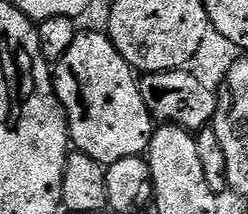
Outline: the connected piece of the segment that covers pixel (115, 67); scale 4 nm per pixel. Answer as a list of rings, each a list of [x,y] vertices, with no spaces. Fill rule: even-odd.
[[[80,30],[76,34],[65,57],[54,64],[53,78],[59,103],[67,114],[67,134],[74,150],[110,165],[146,152],[153,120],[149,109],[145,109],[145,101],[141,101],[136,72],[117,53],[110,35],[99,31]]]

